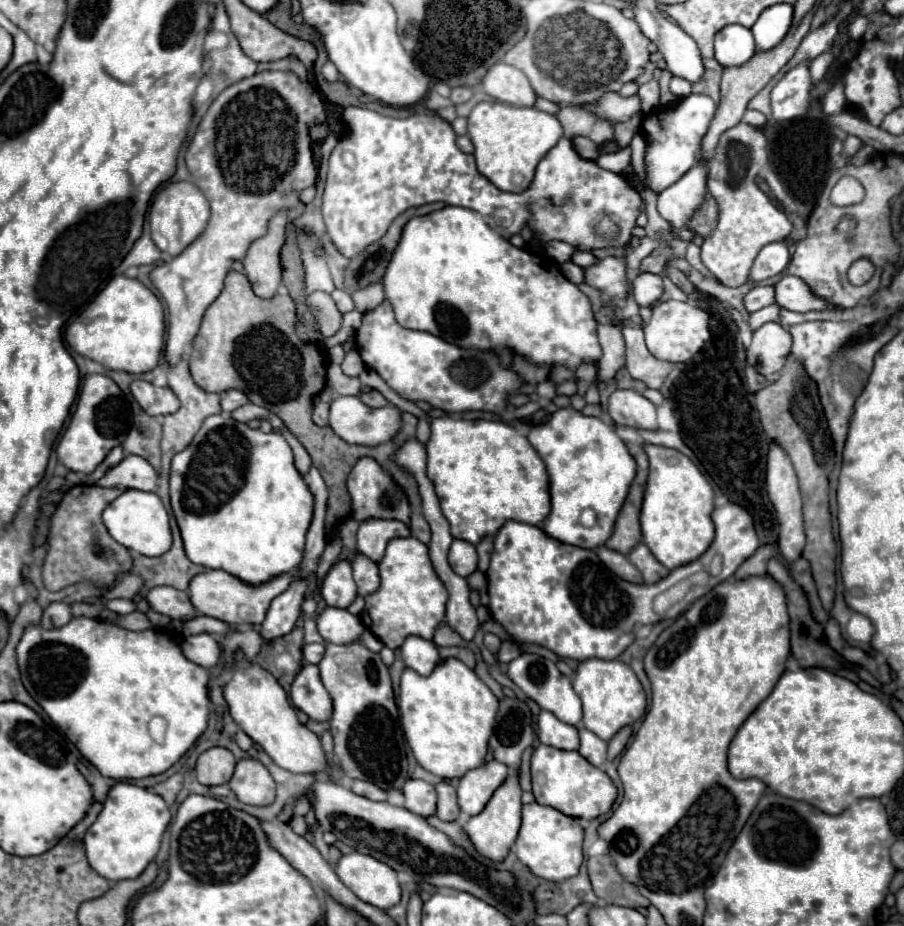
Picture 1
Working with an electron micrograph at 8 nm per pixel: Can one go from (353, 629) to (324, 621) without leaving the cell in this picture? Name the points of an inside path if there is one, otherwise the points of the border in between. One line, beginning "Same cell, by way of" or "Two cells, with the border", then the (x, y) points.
Same cell, by way of (353, 631)

